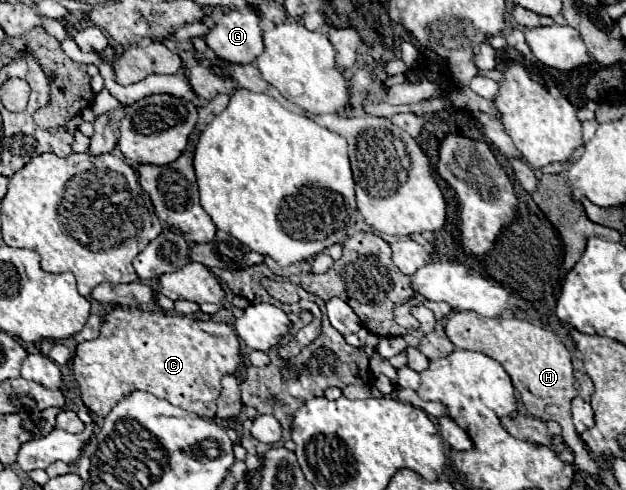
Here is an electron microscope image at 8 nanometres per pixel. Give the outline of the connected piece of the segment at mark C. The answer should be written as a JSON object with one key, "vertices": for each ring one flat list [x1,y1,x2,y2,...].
{"vertices":[[114,308,104,316,100,336,86,340,76,346,72,360,76,382,82,390,84,404,98,416,108,416,112,408,128,394,142,390,156,398,164,398,174,406,194,412,204,418,216,416,216,400,220,396,220,378,224,374,236,372,240,360,238,338,234,330,222,322,214,320,192,320,184,314,166,314,160,310,140,310,140,308]]}

